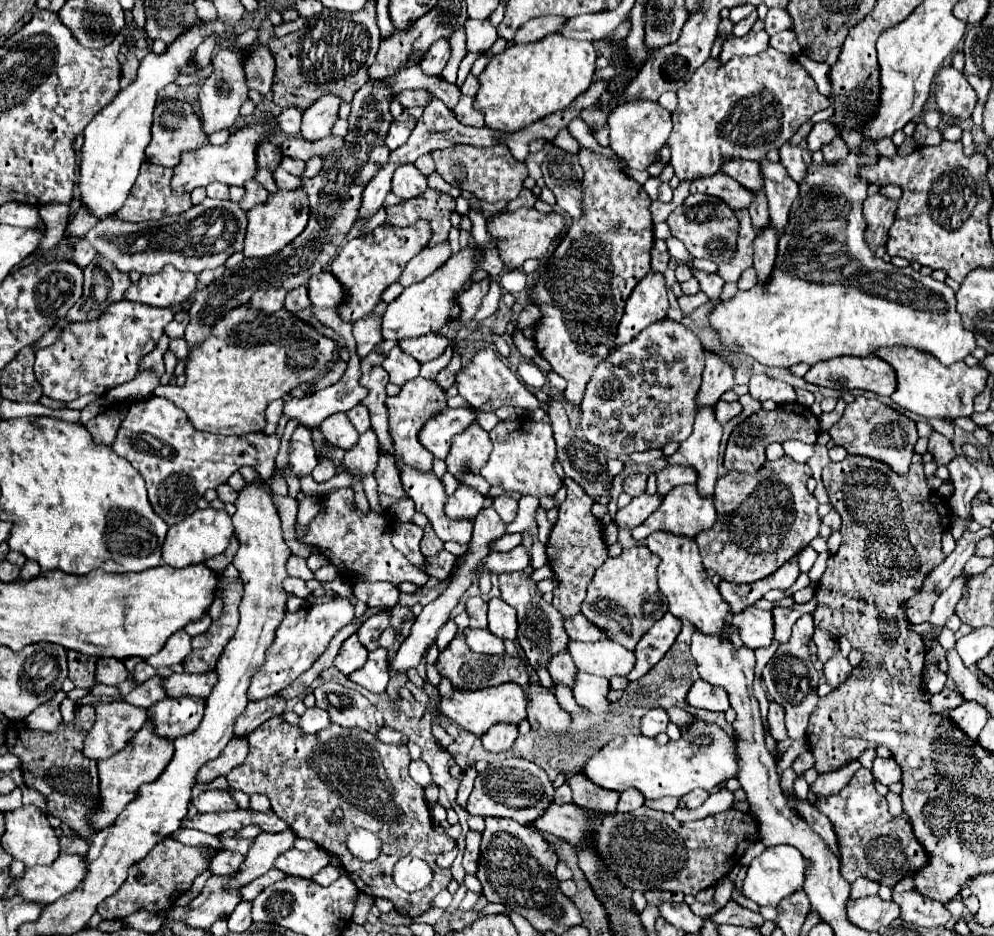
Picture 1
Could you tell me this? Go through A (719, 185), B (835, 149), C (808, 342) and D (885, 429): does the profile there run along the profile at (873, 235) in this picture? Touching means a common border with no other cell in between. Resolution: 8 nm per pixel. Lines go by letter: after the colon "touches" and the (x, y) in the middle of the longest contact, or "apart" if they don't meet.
A: apart
B: apart
C: touches (864, 226)
D: apart

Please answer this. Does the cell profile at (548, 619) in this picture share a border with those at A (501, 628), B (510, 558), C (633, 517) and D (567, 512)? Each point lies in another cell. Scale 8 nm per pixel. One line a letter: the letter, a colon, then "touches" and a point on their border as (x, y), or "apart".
A: touches (516, 614)
B: touches (510, 572)
C: apart
D: touches (558, 610)

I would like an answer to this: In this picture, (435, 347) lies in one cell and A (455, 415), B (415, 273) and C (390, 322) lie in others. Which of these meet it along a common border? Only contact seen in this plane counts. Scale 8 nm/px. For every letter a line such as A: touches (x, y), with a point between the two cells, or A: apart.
A: apart
B: apart
C: touches (417, 337)

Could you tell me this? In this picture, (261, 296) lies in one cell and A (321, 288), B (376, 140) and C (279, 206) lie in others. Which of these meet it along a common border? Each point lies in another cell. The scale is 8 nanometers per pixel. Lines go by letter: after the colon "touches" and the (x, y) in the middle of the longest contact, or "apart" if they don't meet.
A: apart
B: touches (266, 288)
C: apart

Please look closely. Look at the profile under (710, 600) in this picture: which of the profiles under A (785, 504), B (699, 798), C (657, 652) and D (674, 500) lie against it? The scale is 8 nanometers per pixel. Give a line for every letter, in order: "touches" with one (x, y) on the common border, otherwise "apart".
A: touches (699, 553)
B: apart
C: touches (675, 615)
D: touches (669, 532)

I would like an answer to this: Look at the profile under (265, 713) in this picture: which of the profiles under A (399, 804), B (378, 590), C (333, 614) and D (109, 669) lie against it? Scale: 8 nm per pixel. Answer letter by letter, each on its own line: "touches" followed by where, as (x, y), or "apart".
A: touches (264, 721)
B: apart
C: touches (264, 697)
D: apart

